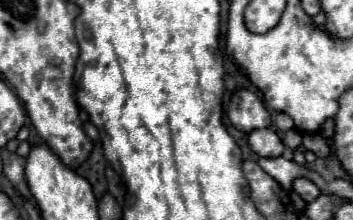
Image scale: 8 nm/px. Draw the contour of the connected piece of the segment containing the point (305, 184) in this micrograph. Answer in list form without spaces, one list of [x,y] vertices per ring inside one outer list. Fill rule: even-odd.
[[[298,177],[298,179],[292,183],[292,187],[294,187],[294,191],[296,191],[306,203],[314,201],[314,199],[320,195],[320,189],[318,189],[310,179],[306,179],[306,177]]]

